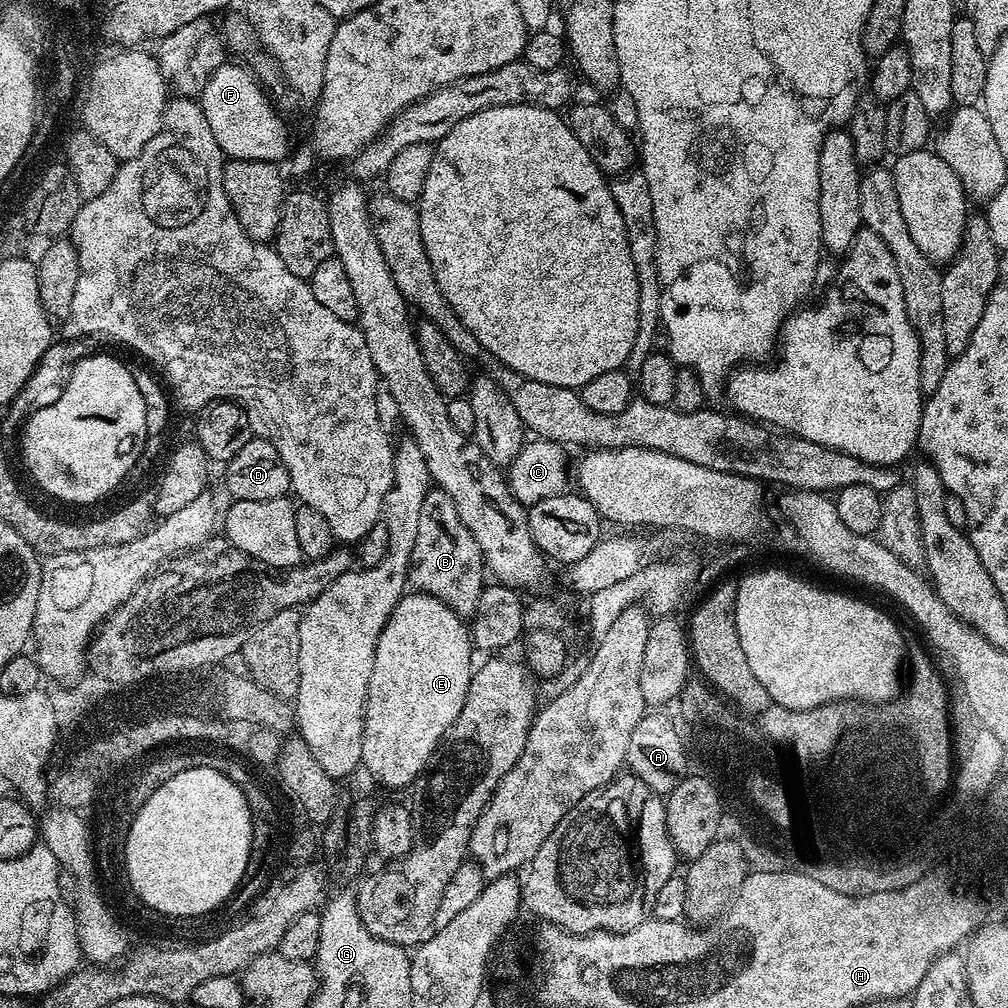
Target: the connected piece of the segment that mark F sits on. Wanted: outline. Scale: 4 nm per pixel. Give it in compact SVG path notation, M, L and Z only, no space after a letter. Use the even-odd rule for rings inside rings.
M232 62L220 66L203 88L200 95L203 113L206 114L206 122L210 122L214 142L218 142L225 157L273 162L289 159L288 128L263 90L266 91L249 69L247 71Z

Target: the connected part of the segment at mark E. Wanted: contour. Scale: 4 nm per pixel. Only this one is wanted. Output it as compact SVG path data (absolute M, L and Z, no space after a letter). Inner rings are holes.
M415 590L400 597L376 643L374 670L370 674L364 707L360 759L363 771L368 771L378 783L388 788L412 786L423 777L468 697L474 671L472 652L474 645L469 625L450 610L446 602Z

